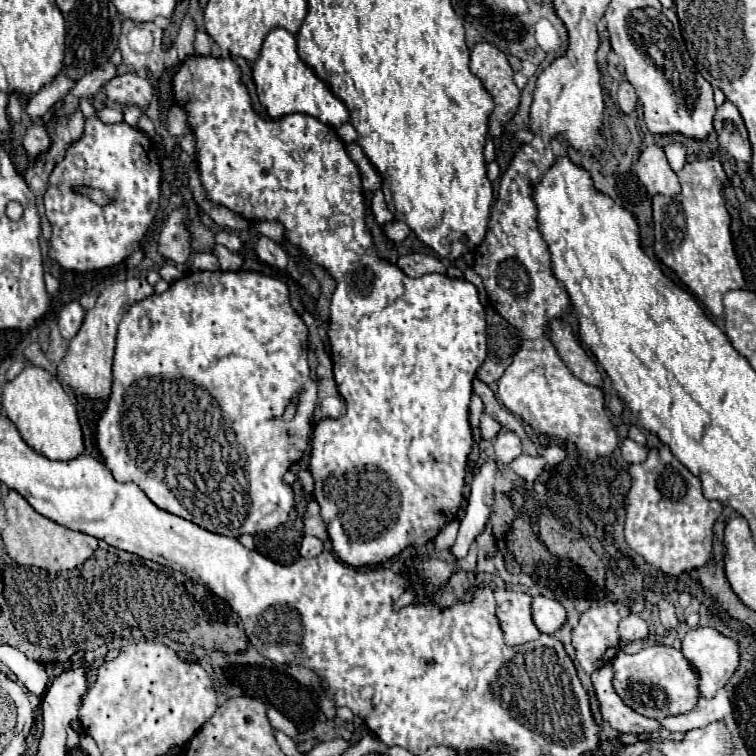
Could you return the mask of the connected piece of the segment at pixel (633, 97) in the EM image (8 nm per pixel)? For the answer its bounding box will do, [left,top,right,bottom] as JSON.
[618,81,638,113]

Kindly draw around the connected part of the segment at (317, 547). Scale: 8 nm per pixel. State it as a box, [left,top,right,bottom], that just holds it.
[300,535,324,557]

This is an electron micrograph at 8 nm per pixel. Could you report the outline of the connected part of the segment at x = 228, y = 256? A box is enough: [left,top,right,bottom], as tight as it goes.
[214,245,242,271]

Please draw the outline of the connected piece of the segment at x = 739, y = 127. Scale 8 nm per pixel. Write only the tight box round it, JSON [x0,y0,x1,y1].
[714,101,752,163]

